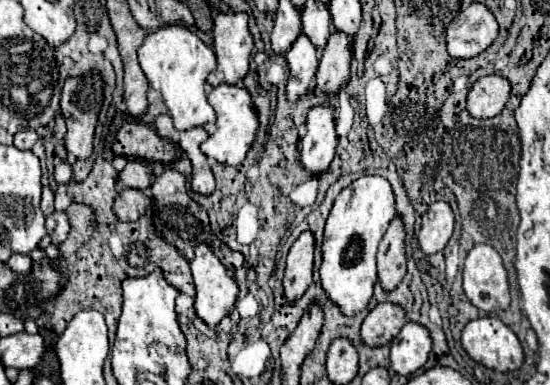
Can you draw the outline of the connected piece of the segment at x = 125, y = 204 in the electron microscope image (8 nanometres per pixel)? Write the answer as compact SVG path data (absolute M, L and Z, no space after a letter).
M122 188L114 202L114 212L120 220L130 222L130 220L136 220L136 216L144 216L146 210L152 206L154 206L152 198L148 198L142 190Z

